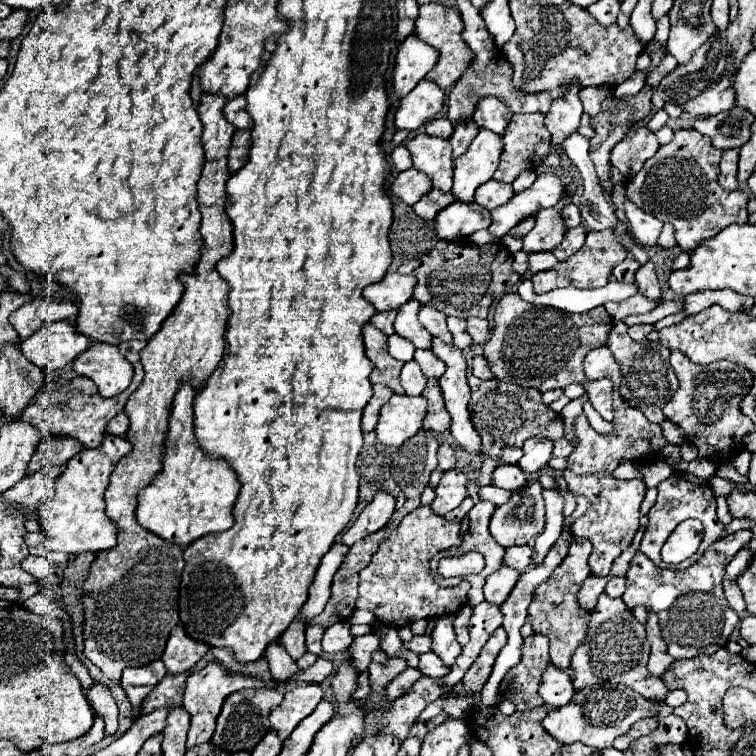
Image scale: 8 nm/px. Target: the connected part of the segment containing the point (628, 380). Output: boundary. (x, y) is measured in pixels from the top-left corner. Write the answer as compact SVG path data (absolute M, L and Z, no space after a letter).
M615 322L609 340L607 340L609 350L613 352L615 360L621 366L623 372L623 380L621 380L621 396L629 406L639 408L645 418L653 424L661 424L665 420L663 416L663 406L665 402L669 402L669 398L673 398L673 394L677 392L679 380L673 372L673 368L669 366L669 356L671 352L661 346L661 344L653 344L653 342L633 342L627 334L627 326L623 322Z

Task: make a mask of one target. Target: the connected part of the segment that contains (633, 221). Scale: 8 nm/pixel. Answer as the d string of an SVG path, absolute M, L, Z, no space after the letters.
M625 202L625 216L627 216L627 220L629 220L631 238L637 240L637 242L643 244L643 246L655 248L663 224L661 224L655 216L643 212L641 208L637 208L637 206L631 204L631 202Z

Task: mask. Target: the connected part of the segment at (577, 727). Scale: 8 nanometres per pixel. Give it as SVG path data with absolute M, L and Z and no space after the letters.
M613 686L613 688L585 688L581 692L575 692L575 696L571 698L571 702L563 708L551 710L545 718L543 718L543 728L561 744L573 744L573 742L581 742L585 746L593 746L593 748L609 748L613 746L613 740L625 732L631 730L631 726L635 722L639 722L641 718L665 718L673 714L673 708L667 706L665 702L651 702L645 700L643 696L639 696L635 690L627 688L627 686Z

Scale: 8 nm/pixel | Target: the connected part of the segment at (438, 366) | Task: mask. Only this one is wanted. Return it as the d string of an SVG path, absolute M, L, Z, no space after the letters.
M417 350L415 360L419 362L419 366L427 378L441 378L441 374L445 372L445 364L437 356L433 356L431 350Z

